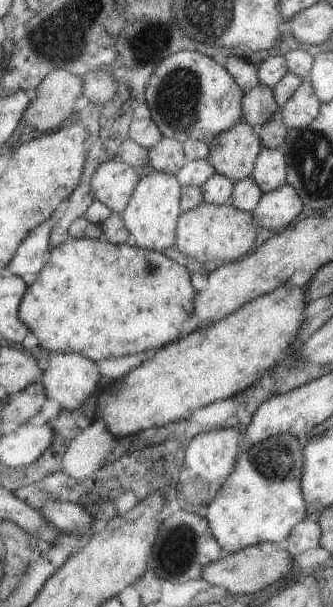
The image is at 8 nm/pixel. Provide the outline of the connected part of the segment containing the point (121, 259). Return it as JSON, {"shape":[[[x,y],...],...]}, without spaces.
{"shape":[[[69,238],[64,243],[58,244],[49,250],[48,260],[36,273],[33,283],[26,287],[17,309],[18,319],[36,336],[38,345],[46,352],[72,353],[90,359],[90,361],[98,361],[98,359],[106,359],[106,357],[132,355],[132,353],[148,351],[148,349],[158,350],[179,337],[185,322],[192,314],[195,292],[190,284],[191,275],[183,266],[165,257],[161,252],[135,246],[129,247],[127,244],[110,244],[96,239],[73,238]]]}

